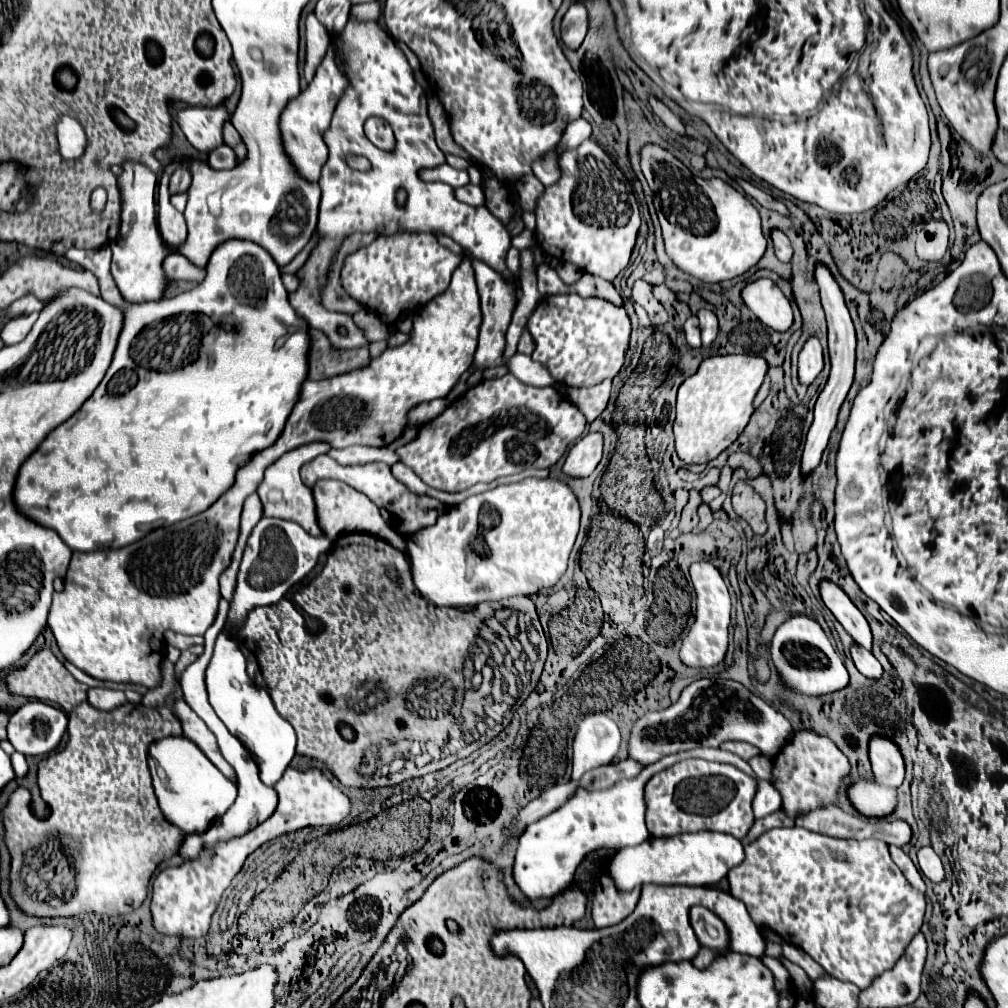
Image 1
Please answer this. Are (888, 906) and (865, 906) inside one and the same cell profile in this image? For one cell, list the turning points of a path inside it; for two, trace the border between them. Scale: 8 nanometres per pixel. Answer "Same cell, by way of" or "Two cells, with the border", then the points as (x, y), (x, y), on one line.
Same cell, by way of (874, 900)

